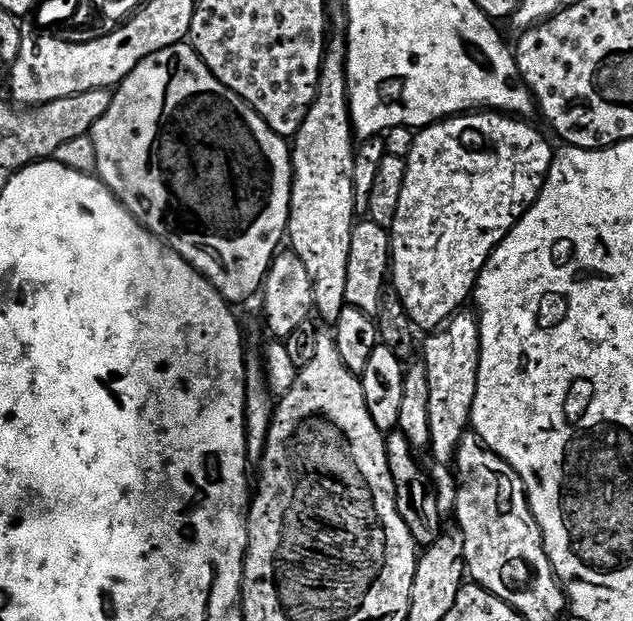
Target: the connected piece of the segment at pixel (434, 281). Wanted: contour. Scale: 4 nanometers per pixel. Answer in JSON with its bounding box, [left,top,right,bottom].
[389,109,555,333]

